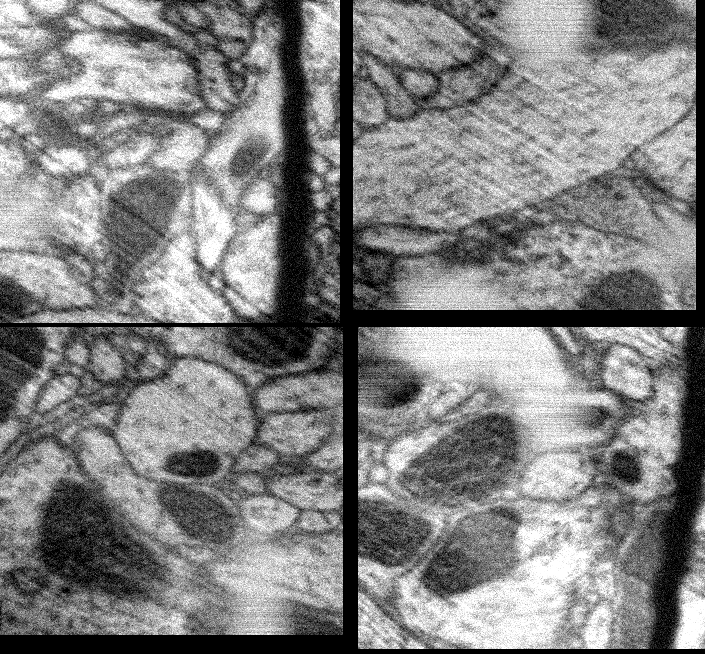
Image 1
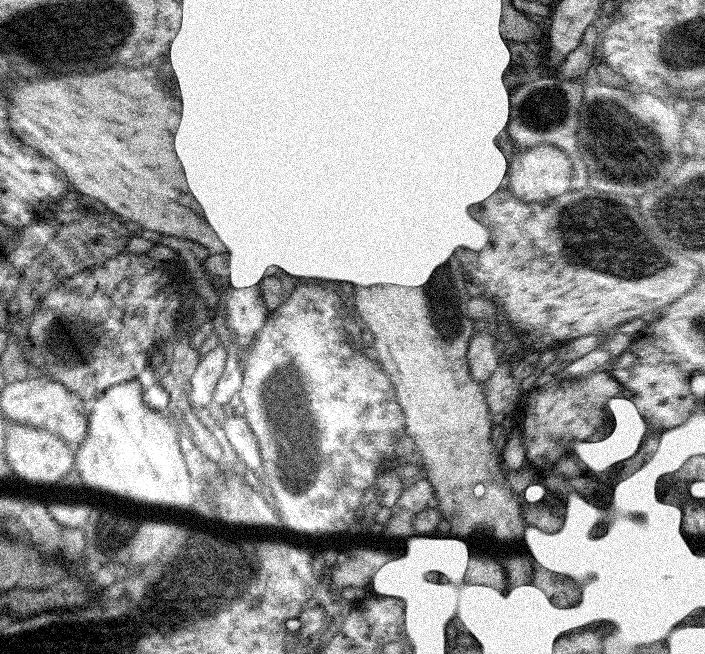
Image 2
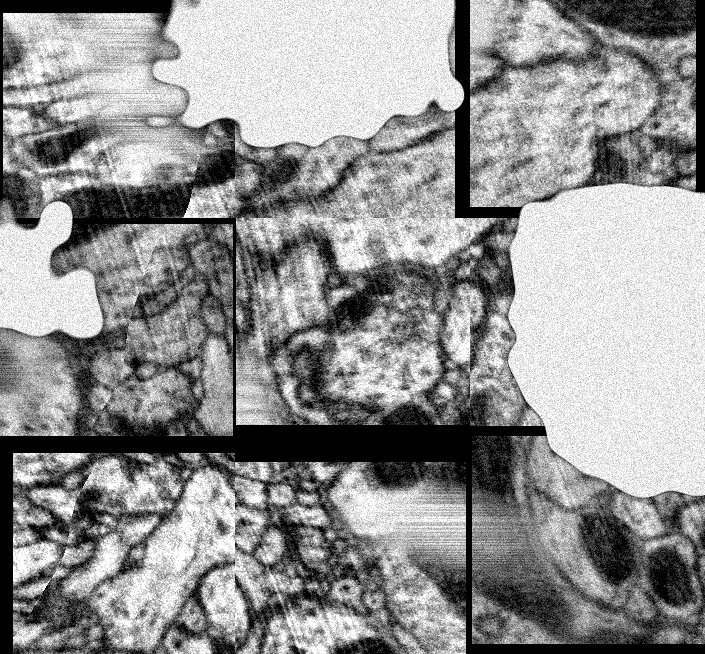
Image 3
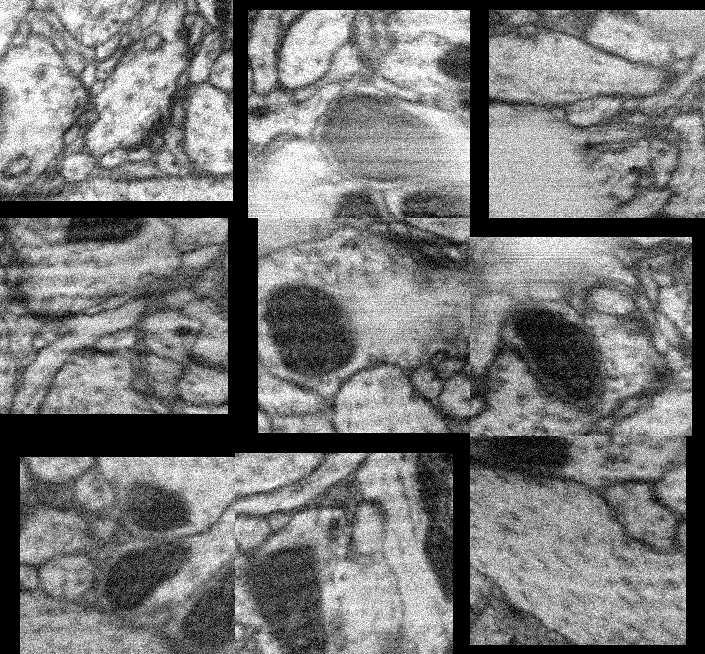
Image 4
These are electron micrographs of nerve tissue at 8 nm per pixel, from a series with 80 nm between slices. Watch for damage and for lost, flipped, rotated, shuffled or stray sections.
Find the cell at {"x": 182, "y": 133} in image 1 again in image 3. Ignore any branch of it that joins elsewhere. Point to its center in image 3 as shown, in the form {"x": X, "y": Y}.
{"x": 111, "y": 555}

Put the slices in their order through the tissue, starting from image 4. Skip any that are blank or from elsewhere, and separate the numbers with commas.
4, 1, 2, 3

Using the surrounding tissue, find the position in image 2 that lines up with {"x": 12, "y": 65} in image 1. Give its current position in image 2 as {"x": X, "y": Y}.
{"x": 671, "y": 396}

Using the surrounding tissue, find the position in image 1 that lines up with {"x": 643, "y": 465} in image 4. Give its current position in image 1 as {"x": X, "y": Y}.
{"x": 484, "y": 20}

